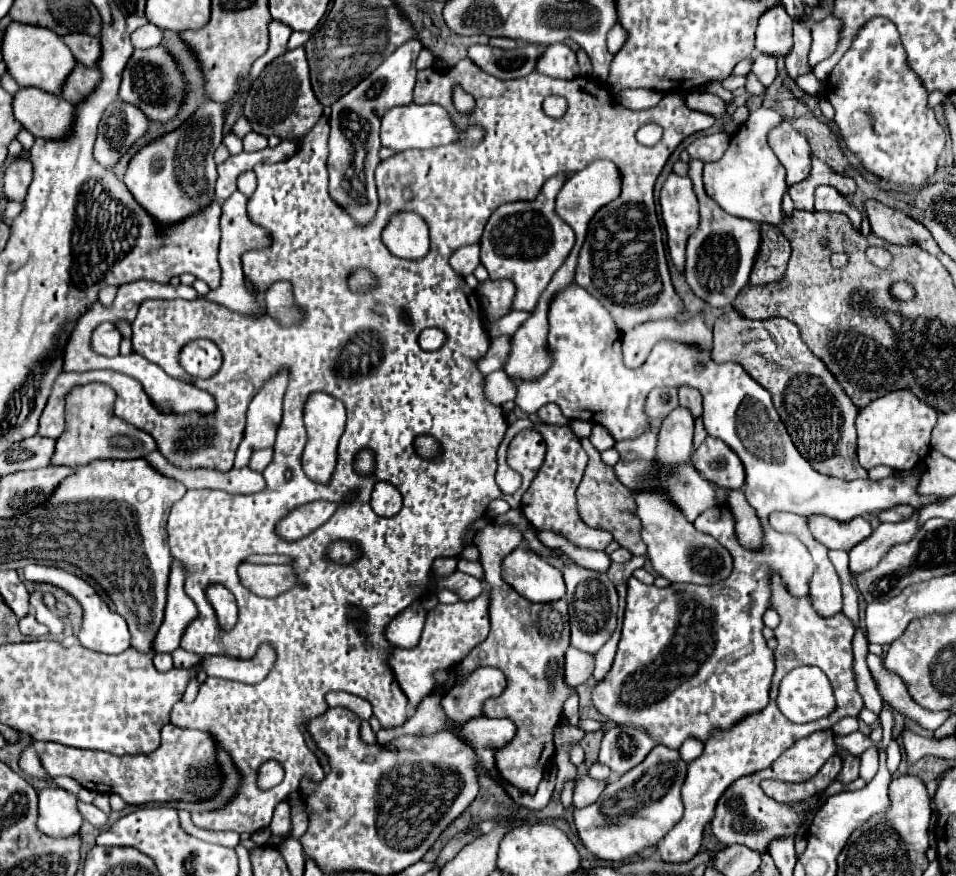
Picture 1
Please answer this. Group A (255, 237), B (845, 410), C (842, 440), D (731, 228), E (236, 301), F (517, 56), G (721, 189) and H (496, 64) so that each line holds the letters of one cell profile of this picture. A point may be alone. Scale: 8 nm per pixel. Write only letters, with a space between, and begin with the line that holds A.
A E
B C
D
F H
G

